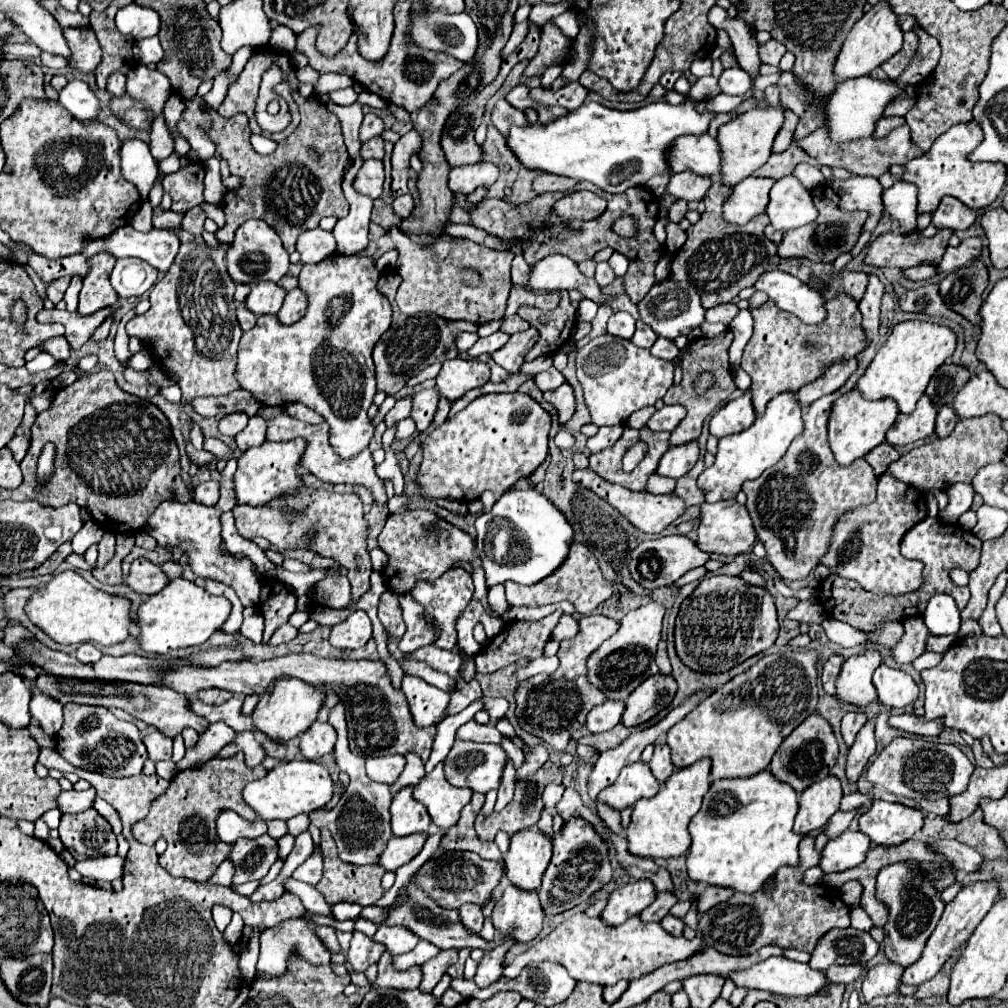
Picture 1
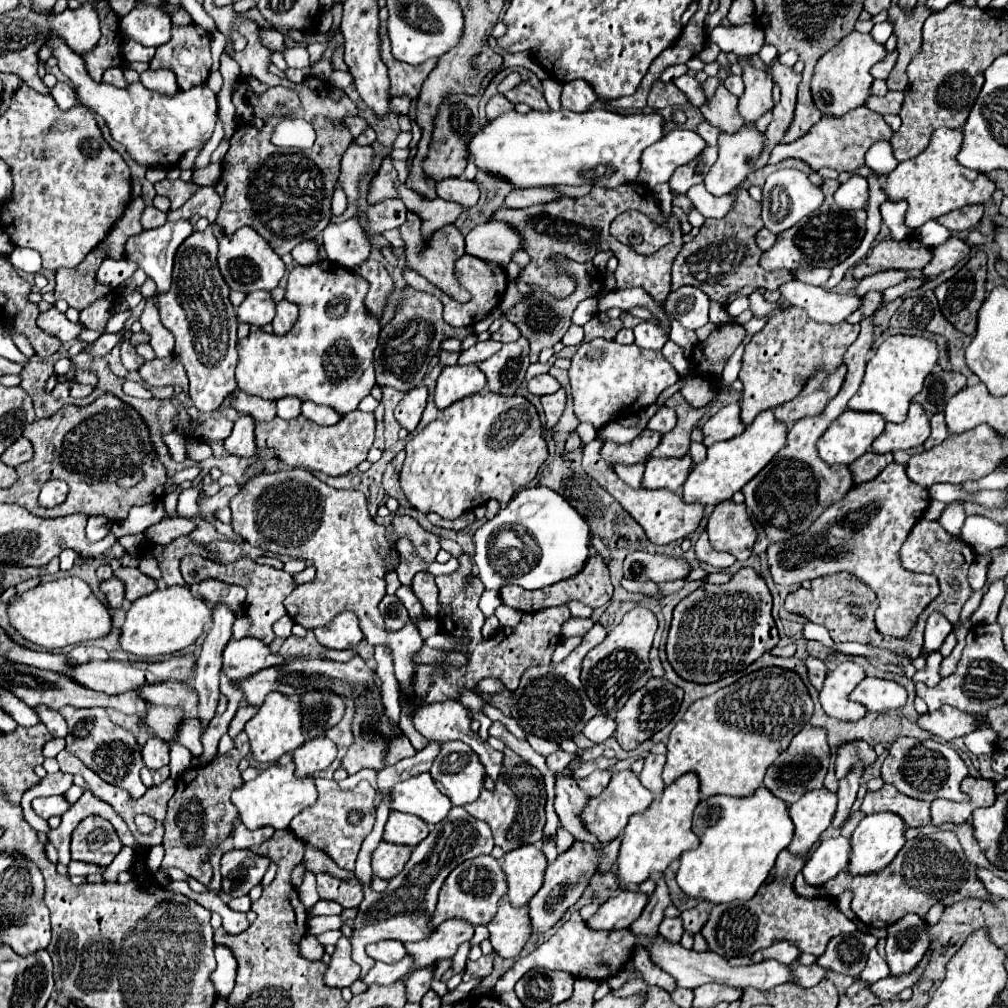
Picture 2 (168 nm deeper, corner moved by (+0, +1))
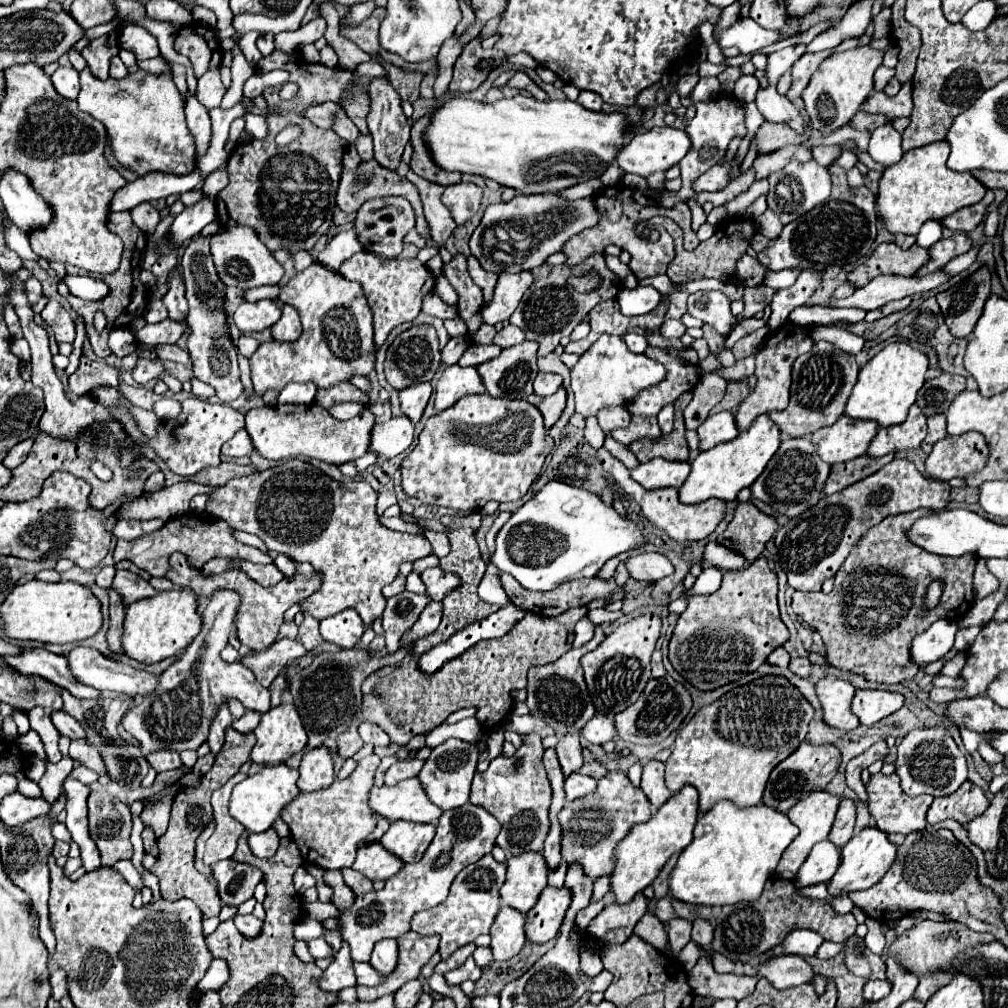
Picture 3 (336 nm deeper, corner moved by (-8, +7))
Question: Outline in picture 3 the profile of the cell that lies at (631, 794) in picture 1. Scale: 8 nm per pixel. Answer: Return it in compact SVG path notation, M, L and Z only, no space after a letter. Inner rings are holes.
M607 773L599 779L597 789L585 797L579 797L571 803L565 803L559 811L561 823L561 855L567 865L581 865L583 873L593 881L609 875L613 871L613 853L621 839L629 835L629 831L637 823L645 823L651 819L649 801L641 789L635 789L627 775L623 773Z

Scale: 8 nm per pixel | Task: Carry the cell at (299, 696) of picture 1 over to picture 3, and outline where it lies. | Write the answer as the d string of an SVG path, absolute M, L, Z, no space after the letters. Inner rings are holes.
M279 705L279 707L273 707L269 713L265 713L261 717L259 727L255 729L255 737L257 737L257 743L251 751L251 761L259 765L285 763L291 755L301 753L303 747L307 745L307 733L303 729L303 723L295 705Z

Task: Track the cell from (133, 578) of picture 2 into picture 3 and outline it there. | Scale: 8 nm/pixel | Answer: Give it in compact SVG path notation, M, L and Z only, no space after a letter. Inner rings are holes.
M117 571L111 589L115 589L121 595L125 605L131 605L131 603L135 603L139 599L153 597L157 593L147 581L143 581L141 577L137 577L137 575L129 573L129 571Z

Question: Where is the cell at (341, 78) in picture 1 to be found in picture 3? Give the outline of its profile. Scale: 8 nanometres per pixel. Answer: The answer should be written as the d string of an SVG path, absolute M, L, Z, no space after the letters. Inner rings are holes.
M371 59L371 61L358 65L354 74L356 74L358 77L377 77L377 75L387 75L387 69L385 69L385 67L381 67L376 60Z

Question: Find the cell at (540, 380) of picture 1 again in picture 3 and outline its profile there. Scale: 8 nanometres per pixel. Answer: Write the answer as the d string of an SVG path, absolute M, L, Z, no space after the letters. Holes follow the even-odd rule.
M539 373L537 377L535 377L535 383L533 383L533 387L535 387L535 395L539 395L539 397L549 397L551 393L555 393L559 387L561 387L561 377L559 375L555 375L555 373Z

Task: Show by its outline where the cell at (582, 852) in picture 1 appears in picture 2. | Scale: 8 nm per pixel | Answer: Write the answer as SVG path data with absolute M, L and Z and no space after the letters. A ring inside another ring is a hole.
M573 841L573 845L565 853L557 855L557 859L547 865L543 887L529 901L529 909L531 909L529 913L531 913L531 923L533 923L535 931L545 933L547 929L551 929L563 917L563 913L579 901L579 897L587 889L591 877L599 869L599 859L601 859L601 851L597 847L593 847L591 843Z

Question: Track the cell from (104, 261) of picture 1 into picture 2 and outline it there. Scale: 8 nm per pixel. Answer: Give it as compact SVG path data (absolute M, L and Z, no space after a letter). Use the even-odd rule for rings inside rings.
M101 297L97 299L95 303L91 303L89 307L85 307L81 313L79 313L79 321L87 327L87 329L93 329L93 331L103 331L109 317L113 313L113 303L111 299L107 297Z

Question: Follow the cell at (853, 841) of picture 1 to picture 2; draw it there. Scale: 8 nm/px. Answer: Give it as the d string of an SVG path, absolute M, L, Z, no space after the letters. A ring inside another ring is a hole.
M833 837L823 839L817 851L809 857L809 861L803 867L803 877L809 885L823 885L841 871L849 867L849 855L851 855L851 843L845 837Z

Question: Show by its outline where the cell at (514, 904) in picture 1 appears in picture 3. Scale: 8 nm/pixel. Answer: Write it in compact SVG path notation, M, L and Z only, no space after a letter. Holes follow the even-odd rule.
M501 907L491 925L491 953L495 961L513 959L525 943L525 915L517 909Z

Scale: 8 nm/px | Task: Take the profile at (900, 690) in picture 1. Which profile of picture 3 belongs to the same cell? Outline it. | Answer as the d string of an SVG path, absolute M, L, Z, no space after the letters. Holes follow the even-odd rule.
M861 689L851 701L851 713L861 725L873 725L903 707L903 695L891 691Z

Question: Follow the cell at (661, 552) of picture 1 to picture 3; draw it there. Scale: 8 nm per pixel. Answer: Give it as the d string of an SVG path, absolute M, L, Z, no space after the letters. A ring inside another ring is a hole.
M637 553L625 561L627 573L631 579L655 583L673 573L673 565L665 555L659 553Z

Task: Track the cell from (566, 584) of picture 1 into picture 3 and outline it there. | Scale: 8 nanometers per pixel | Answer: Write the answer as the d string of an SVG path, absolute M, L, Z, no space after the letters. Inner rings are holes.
M499 573L499 579L501 579L501 587L505 589L507 597L511 599L513 605L529 611L529 613L535 613L535 615L545 615L545 617L557 617L561 613L565 613L567 609L571 607L581 607L581 605L587 605L589 601L597 599L597 597L611 597L617 589L615 581L603 581L603 579L575 579L575 581L567 581L567 583L561 583L557 589L551 589L551 591L543 591L543 593L535 593L535 591L527 591L523 589L521 585L517 585L517 581L513 581L513 577L509 577L507 573Z

